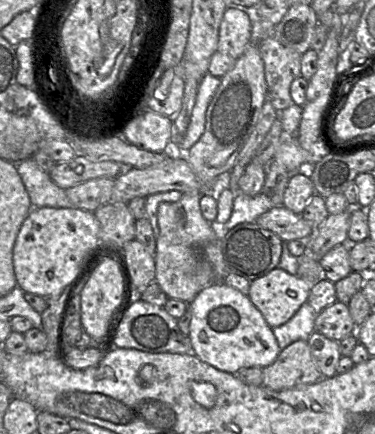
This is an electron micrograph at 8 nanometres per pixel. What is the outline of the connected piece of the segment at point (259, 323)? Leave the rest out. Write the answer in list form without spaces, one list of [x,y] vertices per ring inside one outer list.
[[[224,283],[214,284],[203,289],[189,304],[191,310],[189,338],[194,354],[214,368],[236,374],[241,369],[250,367],[266,368],[274,363],[281,349],[271,328],[262,313],[255,307],[248,296]]]

